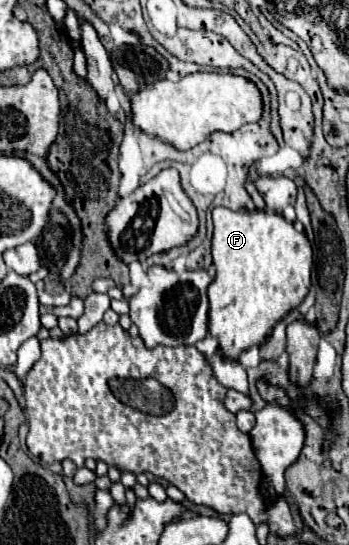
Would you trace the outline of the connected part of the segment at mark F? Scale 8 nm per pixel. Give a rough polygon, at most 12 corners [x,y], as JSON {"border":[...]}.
{"border":[[213,209],[209,333],[237,359],[309,291],[279,213]]}

